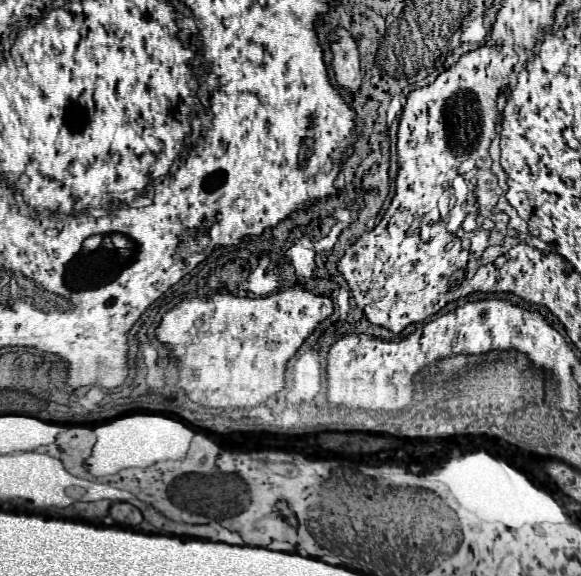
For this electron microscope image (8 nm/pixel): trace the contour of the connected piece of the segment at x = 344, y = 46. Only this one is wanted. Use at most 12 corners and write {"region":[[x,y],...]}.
{"region":[[346,30],[332,36],[332,68],[340,86],[360,88],[358,48]]}

